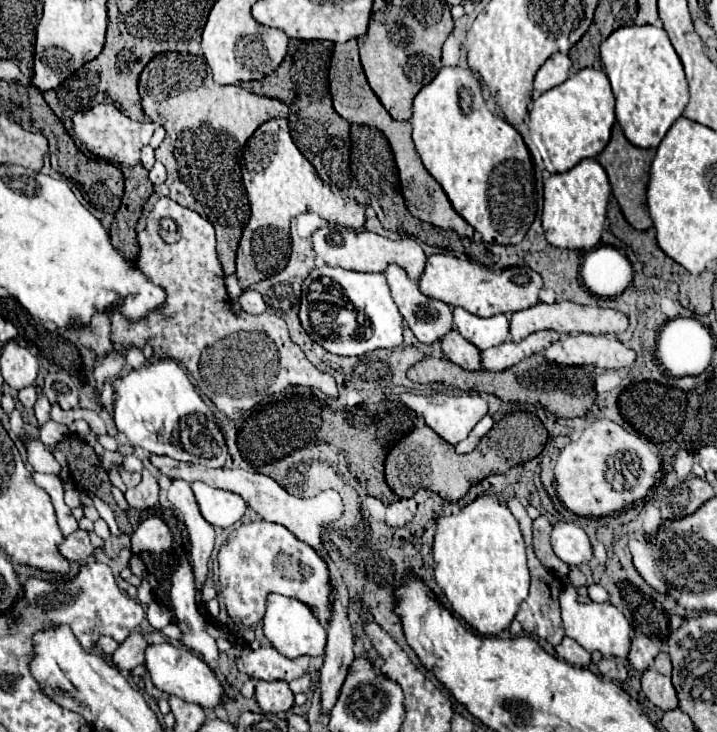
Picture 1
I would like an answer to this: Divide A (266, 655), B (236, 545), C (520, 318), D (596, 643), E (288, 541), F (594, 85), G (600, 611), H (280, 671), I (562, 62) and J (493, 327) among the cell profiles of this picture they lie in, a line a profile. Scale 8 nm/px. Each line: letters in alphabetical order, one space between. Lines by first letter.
A H
B E
C
D G
F
I
J

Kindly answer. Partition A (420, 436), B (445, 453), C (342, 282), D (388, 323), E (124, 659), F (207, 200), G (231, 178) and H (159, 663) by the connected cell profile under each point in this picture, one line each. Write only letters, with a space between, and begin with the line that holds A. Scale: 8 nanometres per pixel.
A B
C D
E
F G
H

